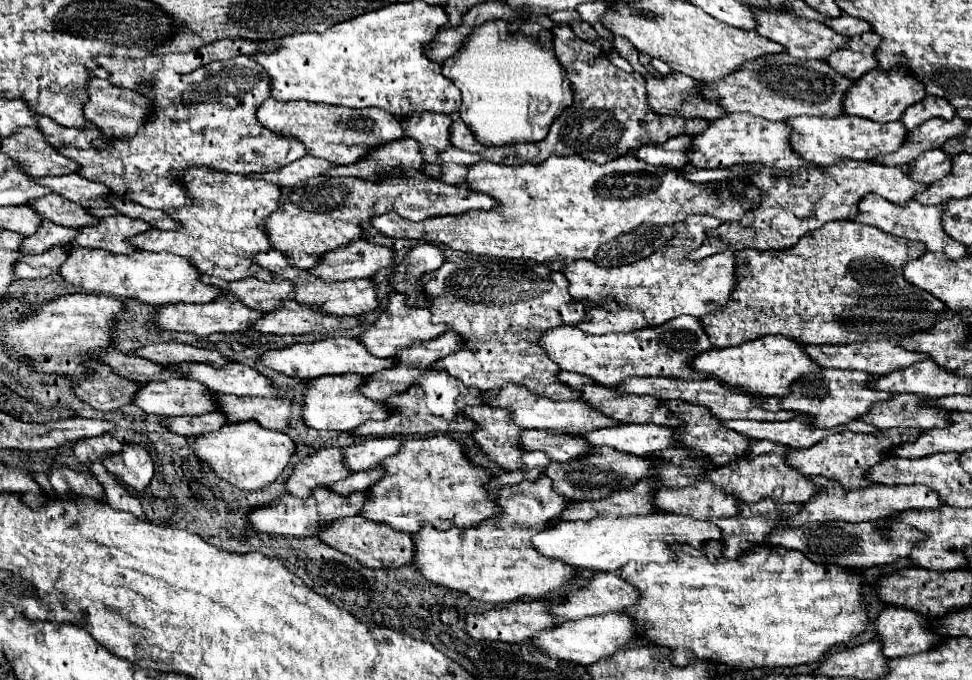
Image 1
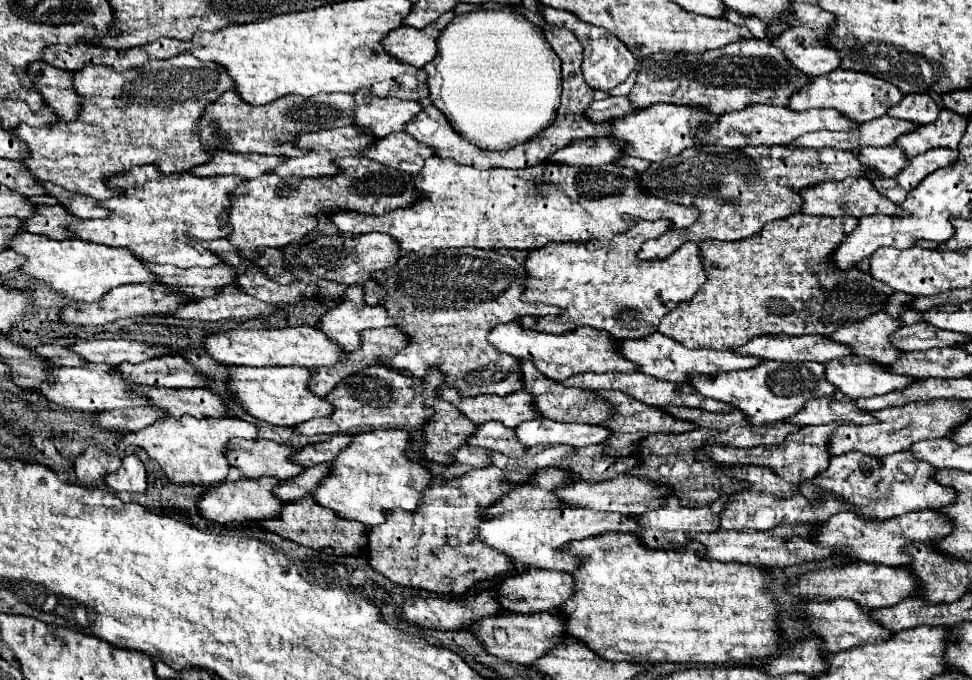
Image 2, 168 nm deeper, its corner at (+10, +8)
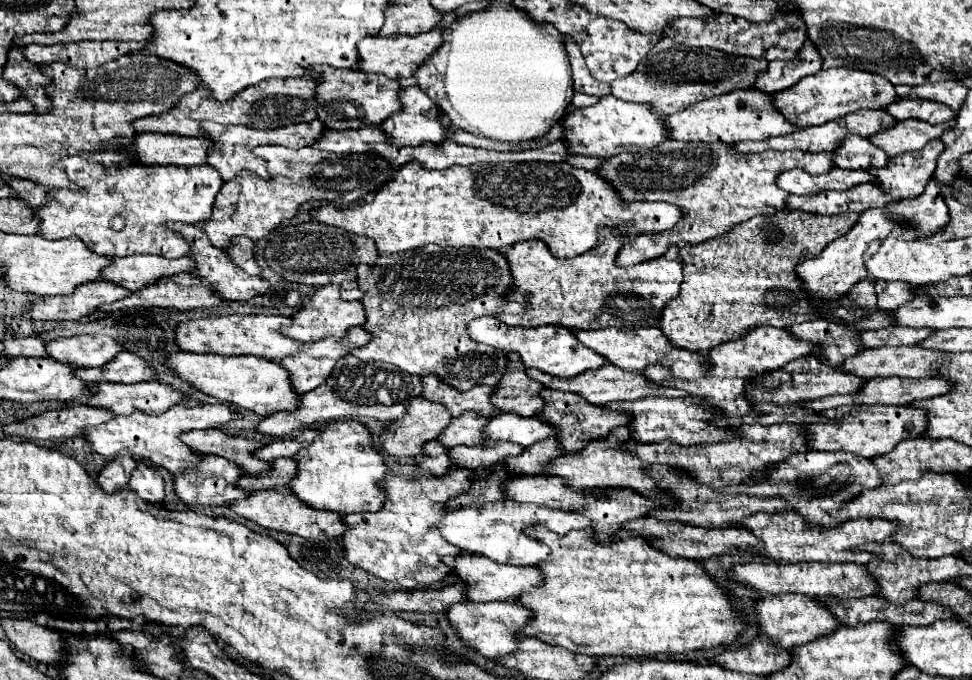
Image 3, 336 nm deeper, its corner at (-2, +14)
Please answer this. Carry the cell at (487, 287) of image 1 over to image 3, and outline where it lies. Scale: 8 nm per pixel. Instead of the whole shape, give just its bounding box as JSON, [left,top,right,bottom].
[354,245,512,391]

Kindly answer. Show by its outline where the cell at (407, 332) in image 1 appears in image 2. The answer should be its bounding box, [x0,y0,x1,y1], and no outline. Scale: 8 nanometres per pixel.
[318,285,398,351]

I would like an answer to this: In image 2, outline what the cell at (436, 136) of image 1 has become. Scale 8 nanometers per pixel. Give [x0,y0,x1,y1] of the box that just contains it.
[356,91,424,139]

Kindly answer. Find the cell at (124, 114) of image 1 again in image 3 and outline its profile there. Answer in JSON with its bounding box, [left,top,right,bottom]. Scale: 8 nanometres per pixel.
[2,47,50,113]

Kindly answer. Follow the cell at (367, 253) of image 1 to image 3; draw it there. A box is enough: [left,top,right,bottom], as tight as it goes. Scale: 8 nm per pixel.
[226,237,258,275]

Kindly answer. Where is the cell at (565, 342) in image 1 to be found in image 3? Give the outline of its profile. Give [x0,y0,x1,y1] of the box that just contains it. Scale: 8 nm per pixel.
[468,315,608,377]

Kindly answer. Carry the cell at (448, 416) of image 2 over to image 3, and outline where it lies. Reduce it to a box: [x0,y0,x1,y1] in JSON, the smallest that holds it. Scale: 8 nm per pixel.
[380,397,452,457]

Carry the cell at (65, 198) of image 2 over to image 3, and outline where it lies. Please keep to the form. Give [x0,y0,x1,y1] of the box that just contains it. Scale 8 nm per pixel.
[4,177,48,209]

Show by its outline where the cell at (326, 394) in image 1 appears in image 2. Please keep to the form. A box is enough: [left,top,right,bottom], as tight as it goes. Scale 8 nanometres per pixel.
[230,367,334,427]

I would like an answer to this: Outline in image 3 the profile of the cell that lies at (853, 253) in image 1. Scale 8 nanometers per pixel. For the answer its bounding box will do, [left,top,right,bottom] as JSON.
[660,211,858,351]

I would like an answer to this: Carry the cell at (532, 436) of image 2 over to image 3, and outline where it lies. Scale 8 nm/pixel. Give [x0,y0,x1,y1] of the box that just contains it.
[482,413,556,447]

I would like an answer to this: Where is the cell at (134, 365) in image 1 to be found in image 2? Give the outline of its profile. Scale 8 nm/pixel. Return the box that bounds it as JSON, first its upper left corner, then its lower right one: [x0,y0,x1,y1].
[34,345,88,365]

